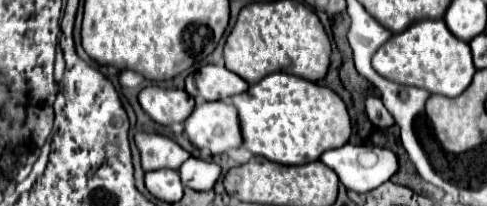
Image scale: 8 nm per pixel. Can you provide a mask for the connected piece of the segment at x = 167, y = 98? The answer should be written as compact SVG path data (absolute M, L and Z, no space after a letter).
M150 85L140 91L138 99L142 109L160 125L182 123L194 109L194 99L184 89Z

